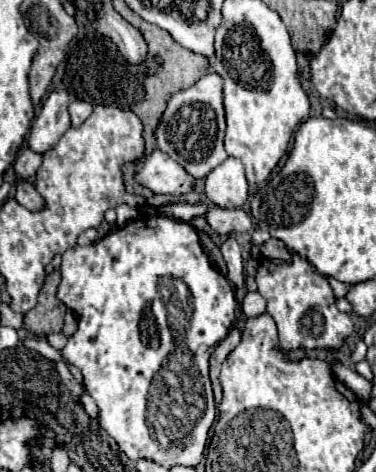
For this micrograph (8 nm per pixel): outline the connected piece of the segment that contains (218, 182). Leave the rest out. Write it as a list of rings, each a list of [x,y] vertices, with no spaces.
[[[229,157],[219,167],[215,167],[205,179],[205,195],[217,207],[241,207],[249,197],[243,163],[235,157]]]

